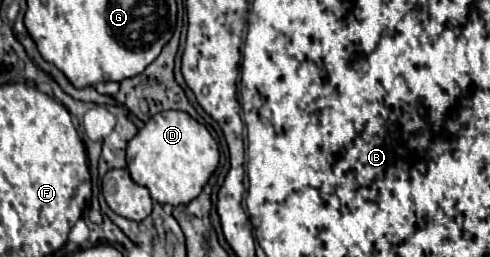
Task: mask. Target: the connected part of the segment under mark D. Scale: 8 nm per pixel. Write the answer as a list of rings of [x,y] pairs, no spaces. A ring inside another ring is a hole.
[[[164,110],[154,114],[128,142],[126,160],[130,176],[140,186],[148,188],[154,202],[178,206],[188,204],[202,192],[204,184],[218,166],[220,154],[218,144],[206,126],[186,112]]]

